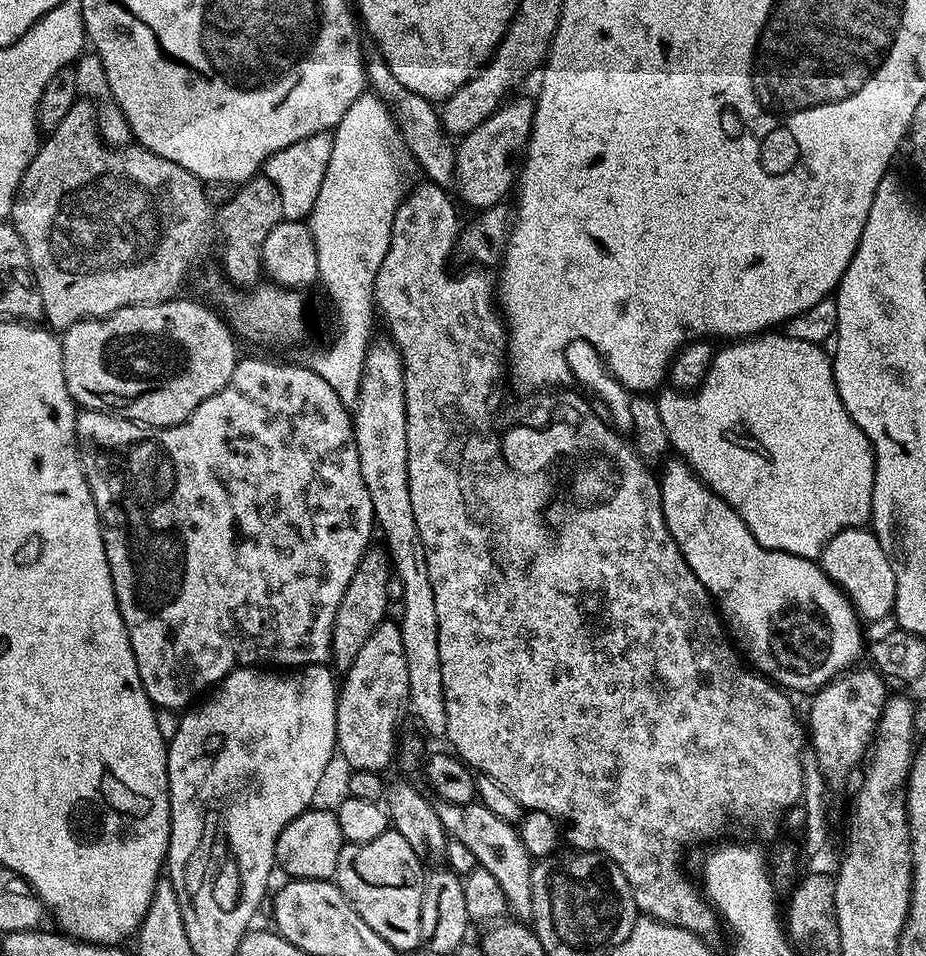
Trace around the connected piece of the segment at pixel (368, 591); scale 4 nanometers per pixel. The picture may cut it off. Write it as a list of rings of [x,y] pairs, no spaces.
[[[369,547],[364,553],[362,562],[358,562],[358,570],[354,578],[350,578],[350,586],[346,586],[346,594],[342,594],[342,602],[338,606],[338,614],[334,614],[334,630],[332,631],[331,663],[335,671],[344,674],[348,667],[358,658],[362,646],[366,646],[366,638],[378,630],[378,626],[389,615],[388,581],[393,579],[394,569],[390,557],[383,547]]]

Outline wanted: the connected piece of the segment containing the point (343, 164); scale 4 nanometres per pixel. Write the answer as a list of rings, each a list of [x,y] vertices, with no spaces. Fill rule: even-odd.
[[[371,90],[364,91],[350,106],[350,110],[346,110],[346,114],[342,114],[342,118],[336,121],[334,131],[331,133],[334,142],[334,150],[330,150],[330,166],[326,166],[326,178],[322,178],[322,190],[318,190],[318,202],[314,202],[314,210],[308,217],[306,223],[314,238],[314,246],[318,250],[318,284],[328,291],[328,300],[332,303],[332,308],[336,311],[336,337],[332,340],[329,348],[320,348],[313,354],[309,360],[306,360],[307,367],[314,369],[318,374],[322,374],[322,378],[326,378],[326,382],[330,382],[334,394],[338,394],[338,398],[342,398],[342,402],[348,409],[355,409],[358,402],[358,394],[362,386],[362,374],[364,373],[364,363],[366,362],[366,354],[368,346],[373,339],[372,333],[372,316],[374,320],[374,293],[376,290],[376,275],[378,274],[378,266],[382,266],[382,258],[386,258],[386,250],[390,246],[390,234],[394,226],[394,214],[398,210],[400,201],[406,195],[406,187],[404,188],[404,168],[400,165],[400,152],[404,148],[404,137],[400,135],[400,126],[396,121],[396,117],[392,115],[389,104],[376,95]]]

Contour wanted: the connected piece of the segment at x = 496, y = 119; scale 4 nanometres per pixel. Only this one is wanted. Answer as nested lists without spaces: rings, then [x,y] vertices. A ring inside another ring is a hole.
[[[520,96],[513,104],[508,102],[497,108],[493,116],[486,118],[486,122],[482,122],[482,126],[470,130],[470,134],[466,134],[456,144],[454,188],[457,188],[464,195],[464,200],[470,207],[476,208],[472,210],[483,210],[495,204],[503,204],[509,199],[510,193],[518,183],[518,169],[524,163],[524,154],[528,150],[528,139],[532,133],[535,114],[535,103],[529,97],[527,100],[526,97]]]

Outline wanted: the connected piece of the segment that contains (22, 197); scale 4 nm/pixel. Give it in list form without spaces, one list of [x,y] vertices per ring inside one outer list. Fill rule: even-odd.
[[[77,99],[76,104],[70,106],[70,114],[66,114],[66,118],[62,118],[62,122],[58,122],[54,131],[47,133],[46,139],[41,143],[39,150],[36,151],[36,157],[30,162],[28,169],[24,171],[24,177],[16,191],[16,200],[12,203],[10,223],[18,230],[18,234],[28,251],[28,264],[30,265],[31,275],[34,277],[36,289],[40,291],[47,327],[52,330],[63,330],[79,320],[109,316],[111,312],[117,312],[126,306],[161,304],[173,299],[179,293],[176,291],[183,286],[184,279],[187,278],[188,271],[192,268],[192,263],[203,254],[204,247],[207,246],[208,239],[211,238],[212,231],[215,228],[218,235],[224,236],[225,273],[223,272],[223,275],[237,286],[251,285],[262,272],[260,263],[262,242],[266,242],[266,234],[270,234],[270,230],[274,230],[274,226],[278,226],[284,219],[282,198],[278,194],[274,182],[270,182],[262,174],[253,176],[247,184],[237,191],[240,193],[216,216],[211,202],[208,201],[207,194],[204,193],[204,188],[206,189],[205,181],[200,180],[194,174],[190,174],[190,170],[182,170],[182,166],[178,166],[178,162],[170,162],[145,148],[139,146],[131,146],[132,148],[128,148],[129,146],[109,146],[98,131],[97,113],[94,108],[92,112],[91,106],[87,103],[91,104],[87,99]]]

